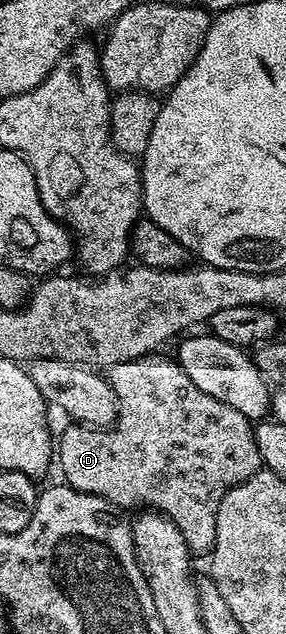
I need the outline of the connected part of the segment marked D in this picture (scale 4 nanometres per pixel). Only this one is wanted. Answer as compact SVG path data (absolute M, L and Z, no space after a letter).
M160 355L130 359L126 363L118 363L107 370L108 382L110 387L114 387L114 395L118 399L118 407L120 408L116 412L116 423L106 429L98 429L79 423L69 424L69 429L61 437L59 434L58 437L58 469L60 465L61 471L64 472L63 480L70 487L83 493L98 495L102 499L114 503L121 510L136 508L139 510L143 507L145 510L164 514L182 530L185 539L188 540L189 550L193 554L204 553L204 555L208 555L211 554L216 542L216 516L226 491L230 491L238 483L250 479L262 468L262 462L258 455L256 431L253 422L249 421L246 415L242 415L242 411L234 411L234 407L226 407L226 403L218 403L218 399L206 395L206 391L198 391L198 387L194 387L194 382L190 379L190 375L186 375L186 371L182 371L179 361L171 356L168 356L169 358L156 356Z

